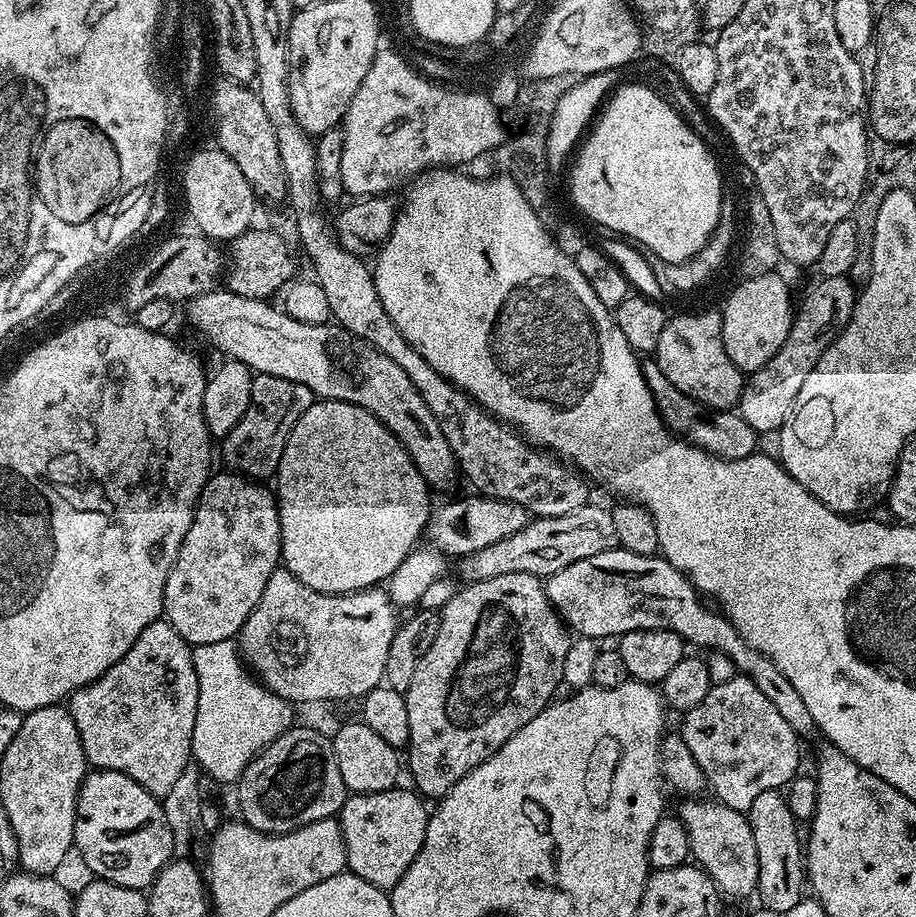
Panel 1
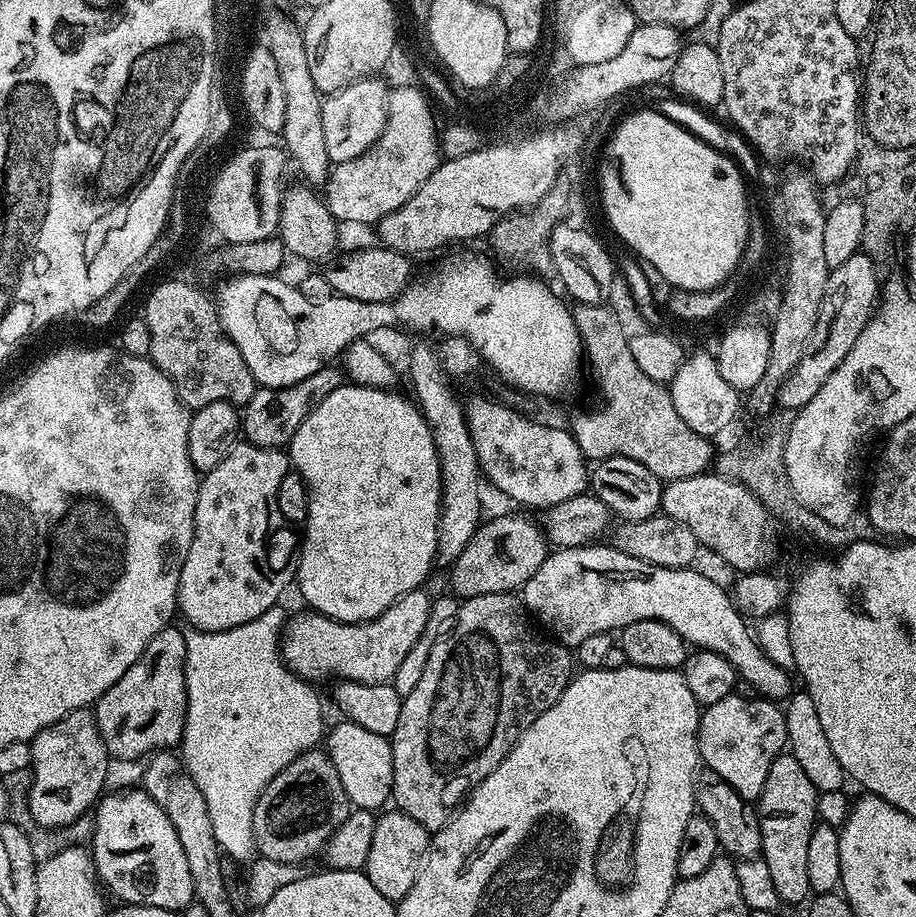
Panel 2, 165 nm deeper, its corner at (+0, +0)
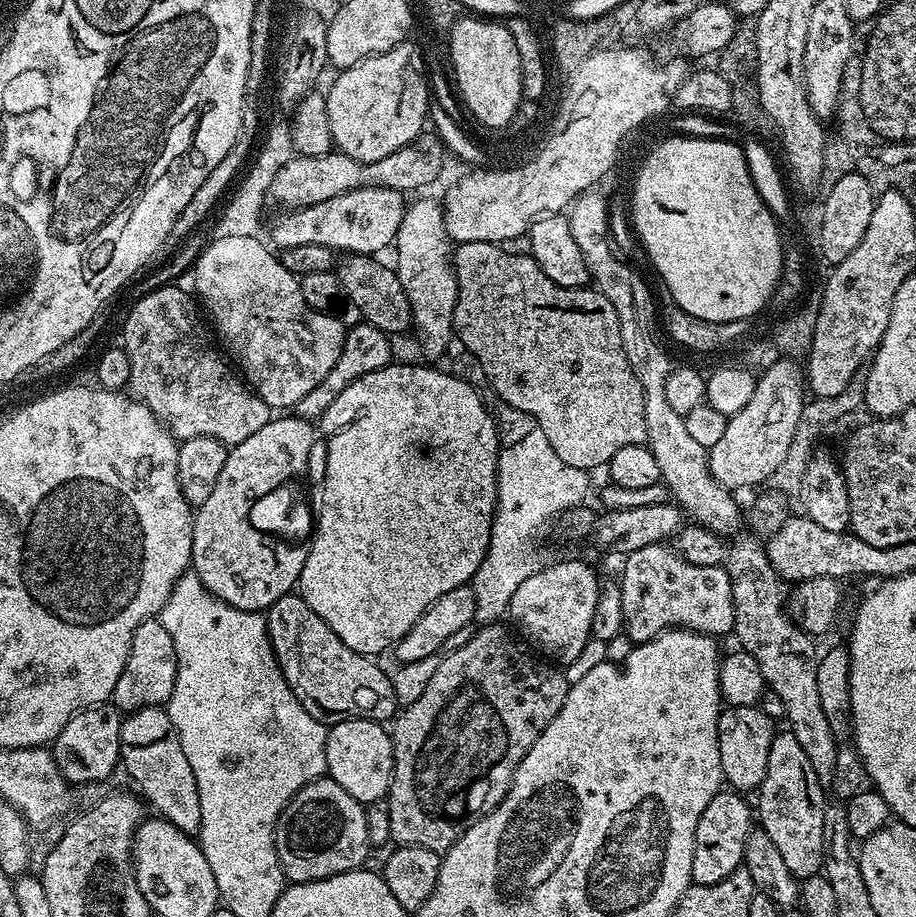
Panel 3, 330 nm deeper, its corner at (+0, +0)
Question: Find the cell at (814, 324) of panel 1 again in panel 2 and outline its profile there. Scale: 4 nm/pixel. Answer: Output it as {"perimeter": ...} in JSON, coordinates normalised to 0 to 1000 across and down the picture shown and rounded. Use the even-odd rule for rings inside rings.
{"perimeter":[[[942,274],[933,275],[924,286],[919,286],[919,290],[905,296],[904,304],[908,310],[913,310],[913,327],[917,327],[917,332],[913,332],[913,353],[908,353],[908,366],[897,366],[900,379],[893,381],[892,384],[891,381],[883,383],[882,387],[871,395],[869,402],[860,409],[849,433],[853,446],[872,447],[880,443],[880,438],[884,438],[884,434],[889,434],[889,430],[897,425],[902,412],[906,412],[906,408],[915,403],[919,390],[928,386],[932,373],[937,373],[937,364],[941,364],[941,360],[956,339],[959,324],[963,317],[962,306],[956,306],[956,296],[957,289],[949,279],[944,279]]]}

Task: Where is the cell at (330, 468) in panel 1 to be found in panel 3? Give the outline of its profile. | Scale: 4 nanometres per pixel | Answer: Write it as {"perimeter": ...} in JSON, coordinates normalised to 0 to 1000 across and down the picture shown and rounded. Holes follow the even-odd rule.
{"perimeter":[[[429,395],[422,397],[417,403],[408,403],[408,408],[400,408],[395,412],[382,417],[382,421],[378,421],[378,425],[373,425],[373,430],[369,430],[369,434],[365,434],[365,438],[360,438],[360,443],[347,456],[348,470],[350,467],[358,474],[358,490],[354,493],[354,551],[350,552],[349,558],[347,554],[347,562],[343,567],[343,579],[334,604],[334,617],[330,617],[325,649],[334,656],[334,661],[338,661],[338,665],[343,665],[343,670],[347,670],[347,674],[352,674],[352,678],[356,678],[356,683],[360,683],[360,687],[365,687],[365,691],[369,691],[369,696],[373,696],[373,700],[378,700],[378,704],[382,704],[382,709],[386,709],[396,715],[410,718],[414,716],[414,711],[421,710],[424,706],[425,710],[429,704],[436,702],[438,696],[448,687],[448,683],[452,683],[452,678],[456,678],[456,674],[461,674],[463,666],[474,656],[478,656],[478,652],[483,652],[483,648],[491,648],[491,643],[508,640],[514,634],[523,617],[526,616],[535,595],[536,571],[541,556],[541,516],[548,490],[546,471],[541,468],[540,456],[533,450],[533,445],[528,442],[527,434],[520,429],[517,420],[510,419],[509,415],[501,414],[500,411],[492,410],[489,406],[479,406],[474,400],[476,399],[468,399],[463,395],[452,397]]]}

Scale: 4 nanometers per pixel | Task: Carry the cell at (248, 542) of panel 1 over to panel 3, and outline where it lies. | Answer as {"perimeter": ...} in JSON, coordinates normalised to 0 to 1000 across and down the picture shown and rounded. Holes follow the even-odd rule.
{"perimeter":[[[306,451],[300,456],[293,458],[290,465],[286,465],[286,469],[282,469],[278,473],[273,473],[273,478],[269,478],[269,482],[260,482],[259,484],[252,485],[249,489],[249,498],[247,499],[247,508],[242,508],[242,517],[238,517],[238,526],[234,529],[234,534],[230,535],[229,541],[225,543],[225,547],[221,547],[213,555],[212,562],[210,564],[210,609],[207,612],[209,623],[216,629],[221,635],[221,639],[225,639],[225,643],[229,648],[234,648],[242,656],[247,656],[251,661],[255,661],[260,665],[269,665],[270,667],[288,667],[291,665],[296,659],[303,656],[303,652],[316,649],[326,638],[328,627],[330,626],[330,617],[334,617],[334,604],[336,603],[336,595],[341,588],[341,582],[343,579],[343,558],[336,555],[336,545],[332,542],[332,532],[328,529],[328,522],[332,519],[332,514],[336,510],[336,501],[341,497],[341,467],[343,471],[343,462],[340,458],[333,458],[332,455],[322,451]]]}

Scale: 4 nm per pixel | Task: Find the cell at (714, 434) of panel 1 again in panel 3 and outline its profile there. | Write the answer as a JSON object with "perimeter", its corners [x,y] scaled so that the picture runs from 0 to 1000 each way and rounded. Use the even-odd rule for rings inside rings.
{"perimeter":[[[535,264],[498,266],[492,276],[499,305],[493,360],[524,396],[541,432],[563,449],[582,454],[606,494],[621,508],[658,511],[679,486],[706,485],[703,426],[688,403],[670,334],[650,313],[619,314],[600,308],[580,278],[553,275]]]}

